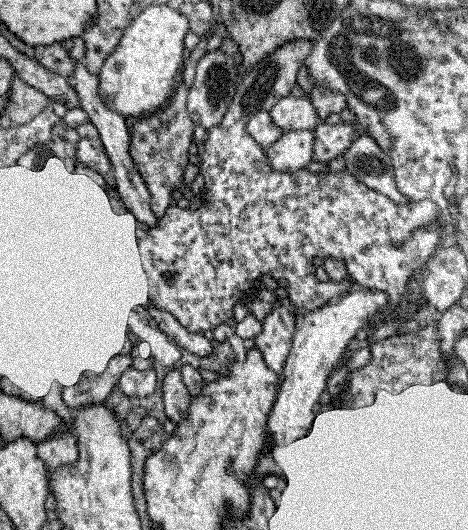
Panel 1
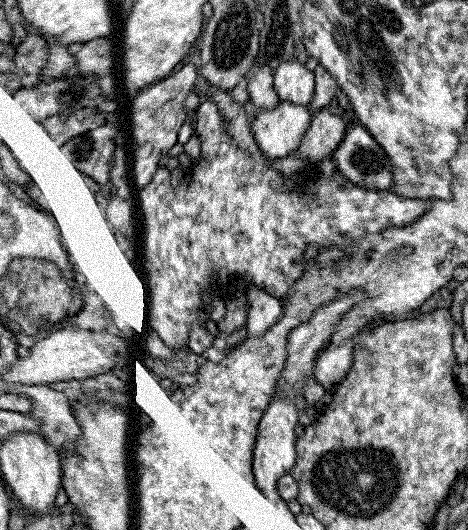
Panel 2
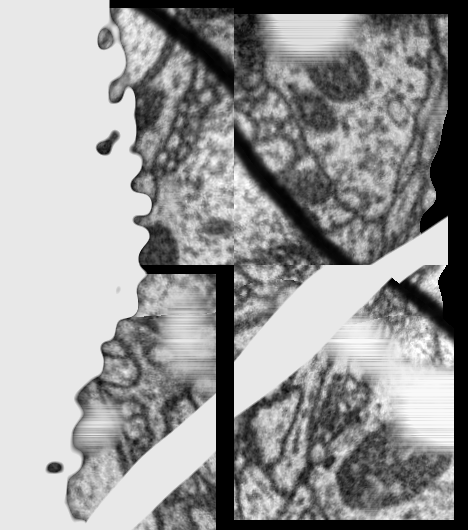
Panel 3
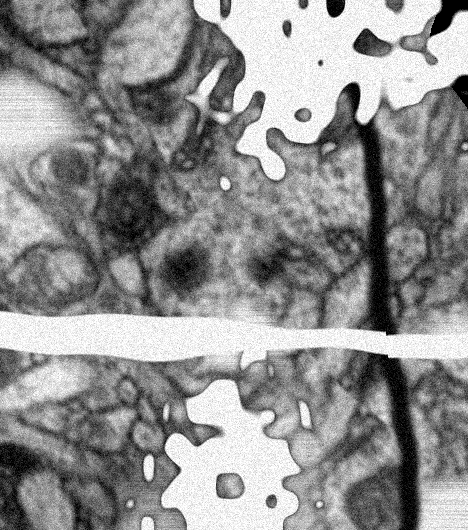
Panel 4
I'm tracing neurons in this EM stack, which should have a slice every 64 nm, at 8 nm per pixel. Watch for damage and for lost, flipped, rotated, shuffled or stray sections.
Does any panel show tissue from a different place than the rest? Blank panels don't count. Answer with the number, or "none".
none

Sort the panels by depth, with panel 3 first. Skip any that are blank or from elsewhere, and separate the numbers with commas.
3, 4, 1, 2

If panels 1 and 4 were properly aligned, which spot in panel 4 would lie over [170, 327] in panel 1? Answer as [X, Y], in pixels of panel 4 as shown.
[177, 371]

